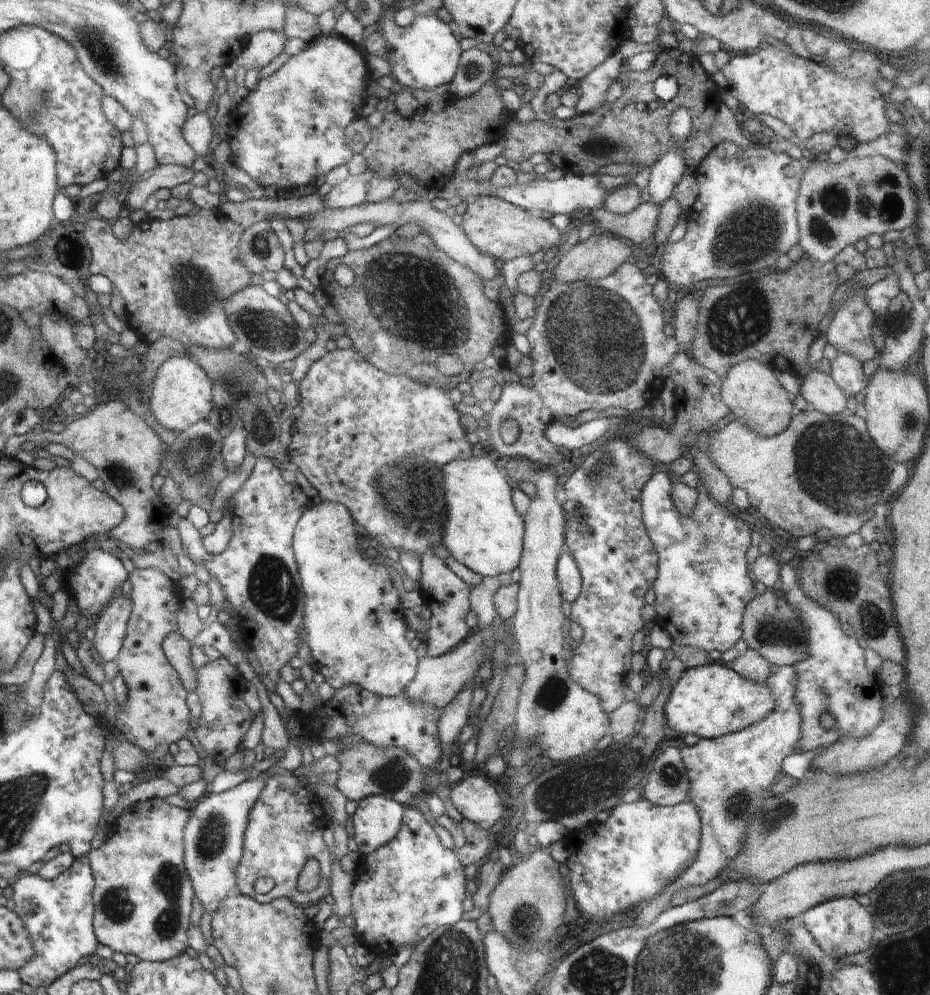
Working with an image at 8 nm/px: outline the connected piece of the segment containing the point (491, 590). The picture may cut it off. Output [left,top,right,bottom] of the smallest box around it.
[469,577,499,629]

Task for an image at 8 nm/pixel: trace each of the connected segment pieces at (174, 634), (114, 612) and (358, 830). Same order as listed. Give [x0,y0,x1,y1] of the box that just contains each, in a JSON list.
[[164,631,197,691],[92,594,131,662],[351,795,404,856]]

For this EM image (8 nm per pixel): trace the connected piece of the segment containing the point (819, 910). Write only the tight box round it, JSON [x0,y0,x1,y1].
[800,897,875,966]

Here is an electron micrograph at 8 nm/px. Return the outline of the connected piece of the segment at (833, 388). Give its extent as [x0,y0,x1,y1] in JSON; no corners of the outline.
[799,369,851,415]

